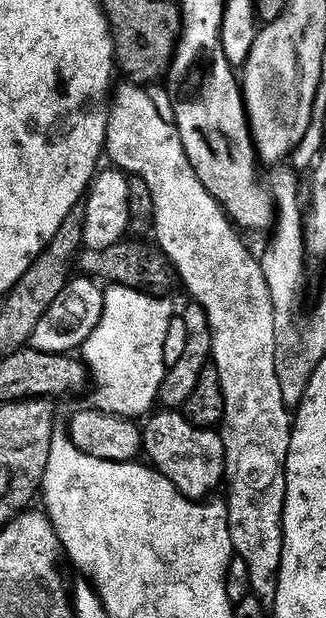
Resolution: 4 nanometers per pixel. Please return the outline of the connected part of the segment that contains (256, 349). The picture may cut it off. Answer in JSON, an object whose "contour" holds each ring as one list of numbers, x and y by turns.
{"contour":[[122,82,122,85,115,87,112,92,112,99,109,101,108,115,106,118,106,147,104,149,105,155,110,156,110,160,115,169,121,170,136,178,142,178,144,186,147,187,147,194,149,196,149,207,154,207,154,236,157,247,166,255,180,284,190,291,190,300,195,305,202,308,207,318,207,324,211,328,211,357,212,366,220,374,220,386,224,394,224,406,226,412,222,415,222,423,220,425,220,435,222,438,222,445,224,446,224,454,226,455,226,474,224,477,224,492,226,488,226,496,224,495,224,503,228,510,228,522,230,523,230,533,232,534,232,542,234,543,234,550,237,559,242,559,242,564,246,567,246,576,250,579,249,591,257,596,263,602,272,602,276,598,276,590,278,589,278,575,280,574,280,562,282,561,282,547,284,546,284,538,282,537,282,515,284,514,284,498,286,497,286,459,288,458,288,450,290,449,290,433,292,431,292,416,286,407,286,403,282,400,280,394,280,382,276,374,276,358,278,357,278,331,276,330,276,322,274,321,274,307,272,306,272,298,268,290,268,282,264,282,264,274,262,273,262,266,257,255,246,249,246,244,241,240,239,229,235,227,229,216,222,210,221,204,217,204,215,200,208,194,208,190,204,190,204,186,200,182,200,178,196,178,196,174,192,170,192,166,188,162,188,158,184,154,184,146,178,137,178,129,174,127,169,119,162,117,160,109,154,105,154,100,149,96,145,87,139,86,133,82]]}

